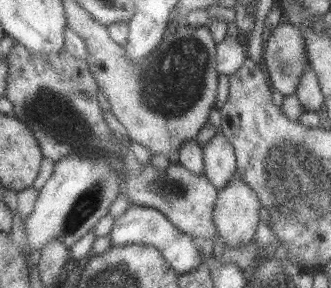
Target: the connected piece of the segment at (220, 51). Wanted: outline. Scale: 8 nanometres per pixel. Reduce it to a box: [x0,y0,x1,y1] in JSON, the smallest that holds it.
[214,36,247,76]

